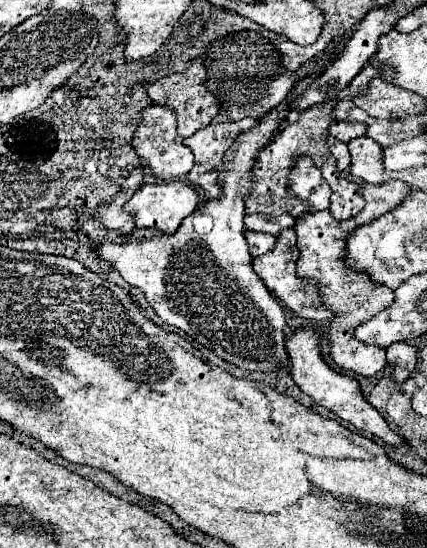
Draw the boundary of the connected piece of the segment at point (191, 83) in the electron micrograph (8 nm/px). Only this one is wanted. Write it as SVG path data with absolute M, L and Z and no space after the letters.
M195 58L191 62L191 66L187 68L187 72L183 74L169 74L161 80L157 80L151 88L149 88L149 98L155 104L163 104L163 106L171 106L177 114L177 124L179 124L179 134L183 138L195 134L197 130L203 130L205 126L209 126L213 122L213 118L219 114L219 102L215 100L215 96L207 90L205 86L207 82L207 70L203 66L201 58Z

